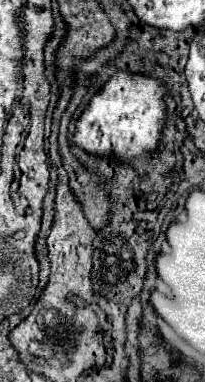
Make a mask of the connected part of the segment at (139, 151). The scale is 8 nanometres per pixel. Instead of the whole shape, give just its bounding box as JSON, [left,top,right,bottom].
[75,71,165,157]

